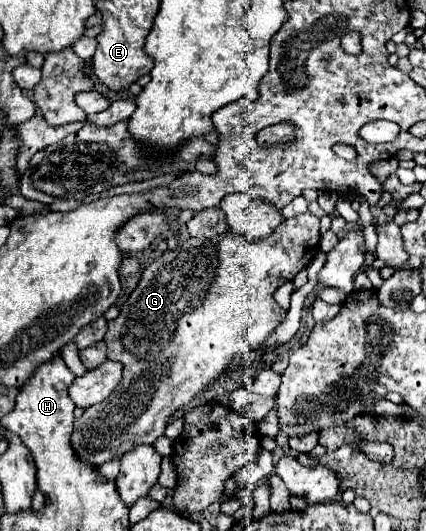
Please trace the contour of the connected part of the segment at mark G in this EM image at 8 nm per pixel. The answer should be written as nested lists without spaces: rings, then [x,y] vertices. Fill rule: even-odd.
[[[307,211],[297,217],[283,219],[271,235],[257,241],[225,231],[215,239],[191,237],[177,249],[155,259],[141,273],[141,279],[123,303],[119,317],[107,323],[109,329],[103,337],[107,359],[123,365],[123,377],[109,399],[87,407],[83,417],[75,419],[73,447],[77,455],[83,461],[101,467],[105,461],[131,451],[133,445],[155,443],[177,409],[191,403],[195,395],[217,381],[237,355],[247,349],[259,349],[273,329],[285,319],[287,311],[279,307],[273,293],[287,281],[293,281],[295,275],[311,263],[319,251],[319,239],[319,219]]]

